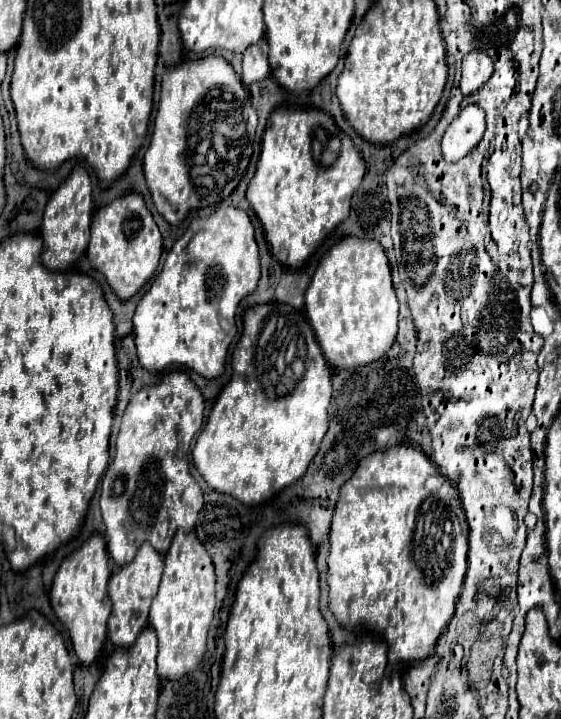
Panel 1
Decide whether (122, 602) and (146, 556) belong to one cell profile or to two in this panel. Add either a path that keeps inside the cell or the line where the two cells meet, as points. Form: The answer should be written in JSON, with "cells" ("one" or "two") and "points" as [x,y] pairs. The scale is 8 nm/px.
{"cells":"one","points":[[127,604],[137,574]]}

